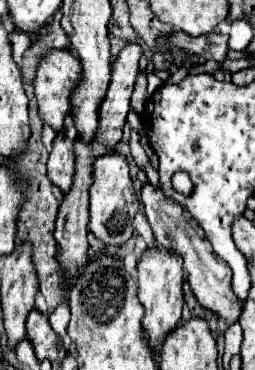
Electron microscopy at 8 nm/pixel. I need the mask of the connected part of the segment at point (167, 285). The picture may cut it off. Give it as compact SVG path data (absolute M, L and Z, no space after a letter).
M148 248L138 262L138 300L144 306L144 318L142 318L142 328L144 334L148 336L148 346L152 352L158 352L162 342L166 340L168 332L172 332L178 326L182 306L184 306L184 296L182 296L182 258L166 252L166 250L156 250Z

